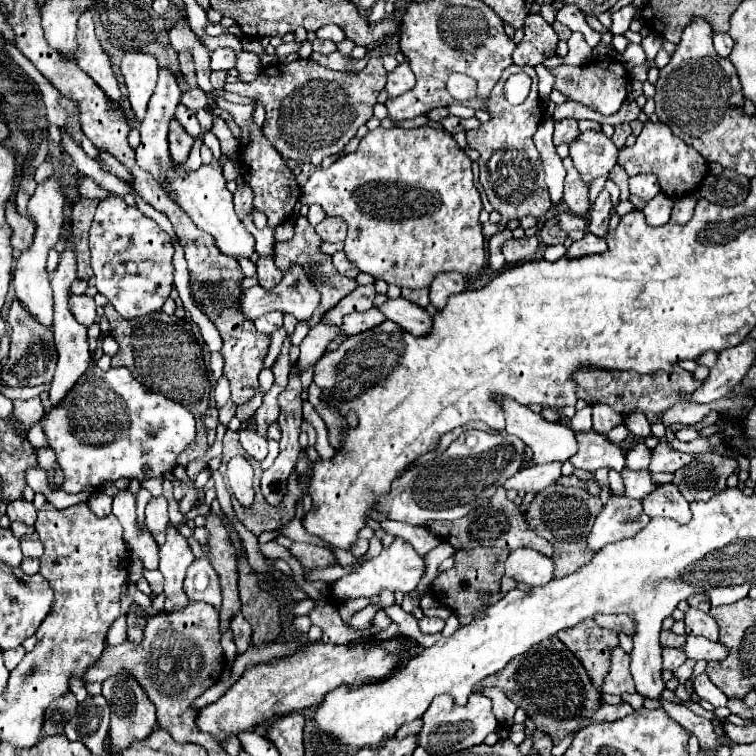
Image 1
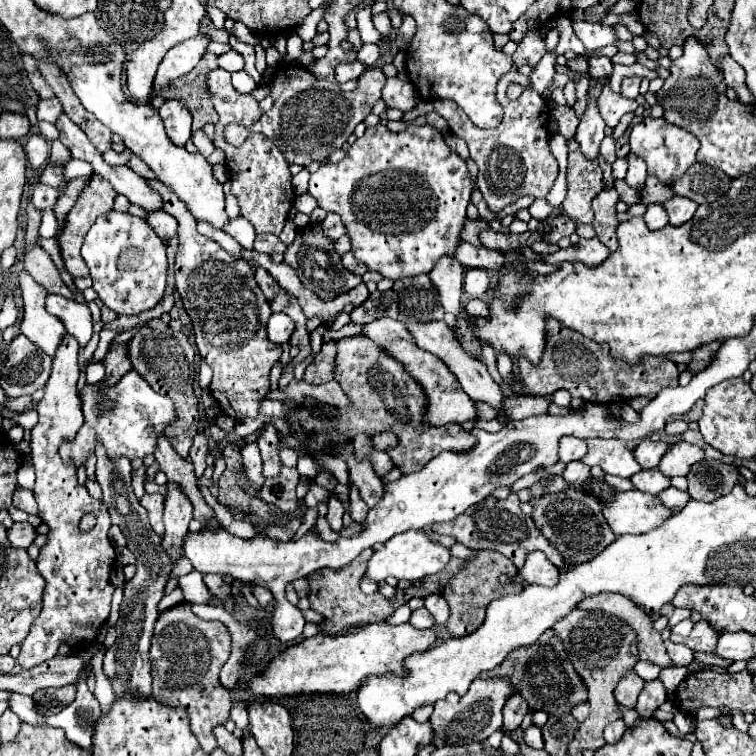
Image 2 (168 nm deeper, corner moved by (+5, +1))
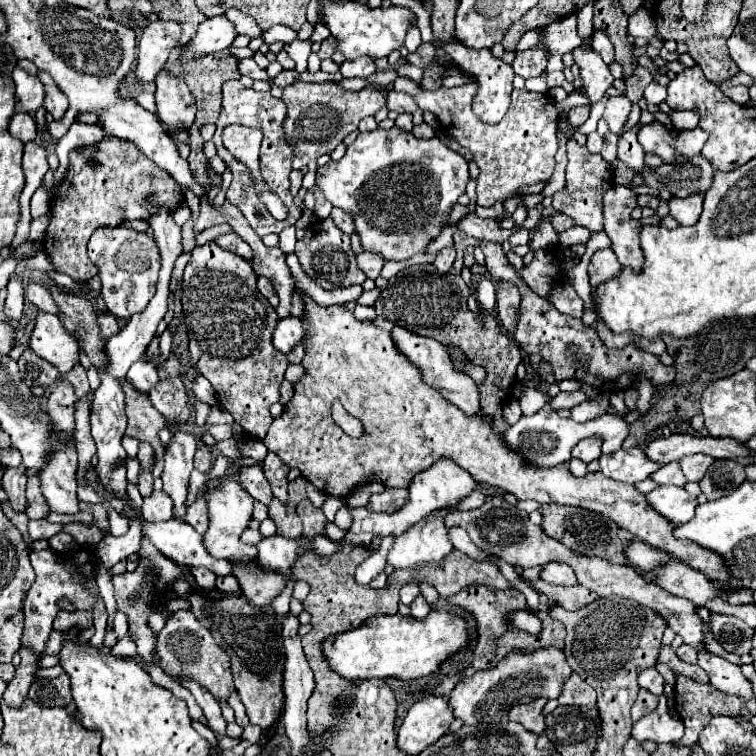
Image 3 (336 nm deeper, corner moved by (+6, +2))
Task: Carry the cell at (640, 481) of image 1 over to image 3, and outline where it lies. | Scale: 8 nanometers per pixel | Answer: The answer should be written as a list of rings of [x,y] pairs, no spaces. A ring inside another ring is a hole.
[[[669,462],[665,466],[659,468],[659,472],[653,472],[649,476],[655,484],[673,484],[673,486],[685,486],[685,476],[679,472],[679,464],[677,462]]]

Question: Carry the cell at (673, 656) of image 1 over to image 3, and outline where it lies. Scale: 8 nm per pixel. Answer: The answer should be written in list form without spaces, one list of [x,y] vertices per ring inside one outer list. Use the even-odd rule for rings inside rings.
[[[681,644],[681,646],[677,648],[677,656],[679,656],[683,662],[687,662],[687,664],[697,664],[697,652],[695,652],[695,648],[691,648],[691,646],[687,646],[687,644]]]

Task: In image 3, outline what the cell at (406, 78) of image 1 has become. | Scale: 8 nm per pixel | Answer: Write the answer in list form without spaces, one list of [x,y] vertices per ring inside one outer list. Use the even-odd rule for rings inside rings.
[[[387,90],[387,108],[395,110],[395,112],[411,112],[413,114],[413,124],[421,124],[423,122],[423,110],[417,106],[415,98],[411,94],[405,92],[397,92],[397,90]]]

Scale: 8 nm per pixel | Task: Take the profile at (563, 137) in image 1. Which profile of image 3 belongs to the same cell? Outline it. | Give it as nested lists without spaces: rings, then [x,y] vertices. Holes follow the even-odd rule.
[[[589,106],[571,108],[569,114],[567,114],[567,120],[569,120],[569,124],[573,124],[573,126],[581,126],[587,118],[589,118]]]

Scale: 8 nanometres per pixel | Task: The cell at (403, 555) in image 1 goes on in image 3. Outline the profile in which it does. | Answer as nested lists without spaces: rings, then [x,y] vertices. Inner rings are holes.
[[[429,516],[417,524],[413,524],[403,536],[397,536],[389,554],[387,562],[393,568],[407,568],[413,570],[423,564],[439,564],[443,562],[453,544],[447,540],[447,528],[441,518]]]

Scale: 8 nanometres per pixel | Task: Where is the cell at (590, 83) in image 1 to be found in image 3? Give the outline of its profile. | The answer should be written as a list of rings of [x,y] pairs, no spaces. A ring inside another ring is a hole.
[[[613,96],[613,98],[607,100],[603,118],[607,120],[609,130],[613,134],[619,134],[623,130],[623,124],[627,122],[629,112],[631,112],[631,102],[625,96]]]

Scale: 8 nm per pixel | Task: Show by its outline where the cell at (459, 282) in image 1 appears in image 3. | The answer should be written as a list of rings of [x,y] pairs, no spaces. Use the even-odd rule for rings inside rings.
[[[443,248],[437,258],[435,258],[435,266],[441,274],[447,274],[453,268],[453,260],[455,260],[455,248]]]

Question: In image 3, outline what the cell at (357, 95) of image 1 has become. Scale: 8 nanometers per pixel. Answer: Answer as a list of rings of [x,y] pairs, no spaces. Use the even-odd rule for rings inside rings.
[[[295,80],[283,90],[281,100],[287,104],[287,116],[283,120],[285,138],[293,150],[293,170],[305,168],[311,160],[317,160],[321,154],[331,154],[347,134],[357,130],[359,122],[365,116],[375,116],[377,110],[385,106],[383,90],[367,84],[359,92],[343,90],[333,82],[311,84]]]

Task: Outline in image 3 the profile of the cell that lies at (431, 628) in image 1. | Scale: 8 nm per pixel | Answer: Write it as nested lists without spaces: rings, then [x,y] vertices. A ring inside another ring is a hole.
[[[417,596],[411,604],[411,616],[417,618],[417,620],[425,620],[429,612],[431,612],[431,606],[425,602],[423,596]]]

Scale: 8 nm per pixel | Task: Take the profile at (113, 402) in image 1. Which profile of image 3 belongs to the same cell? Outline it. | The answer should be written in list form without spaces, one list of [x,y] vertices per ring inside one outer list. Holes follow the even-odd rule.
[[[139,360],[139,362],[135,362],[135,364],[129,368],[127,380],[131,382],[131,386],[133,386],[137,392],[147,394],[147,392],[159,382],[159,376],[157,376],[157,372],[155,372],[155,366],[153,366],[149,360]]]

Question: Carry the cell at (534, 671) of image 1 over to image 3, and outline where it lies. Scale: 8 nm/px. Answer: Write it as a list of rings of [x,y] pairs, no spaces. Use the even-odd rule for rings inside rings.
[[[473,584],[473,586],[467,586],[461,592],[449,596],[447,604],[467,610],[477,622],[477,640],[475,640],[475,648],[473,648],[473,662],[471,662],[471,666],[475,670],[495,668],[499,664],[499,660],[503,660],[509,652],[535,652],[539,648],[563,648],[565,628],[563,628],[563,624],[555,622],[547,612],[545,614],[539,612],[539,616],[543,616],[543,632],[539,636],[527,636],[525,632],[507,632],[507,624],[503,624],[503,612],[511,612],[511,608],[529,608],[525,602],[525,596],[513,588],[495,590],[489,586]]]

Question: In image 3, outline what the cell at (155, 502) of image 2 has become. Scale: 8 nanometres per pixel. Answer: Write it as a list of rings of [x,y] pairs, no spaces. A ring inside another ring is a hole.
[[[153,492],[151,496],[143,498],[143,518],[149,522],[163,522],[171,518],[171,508],[173,508],[173,500],[165,494],[165,492]]]

